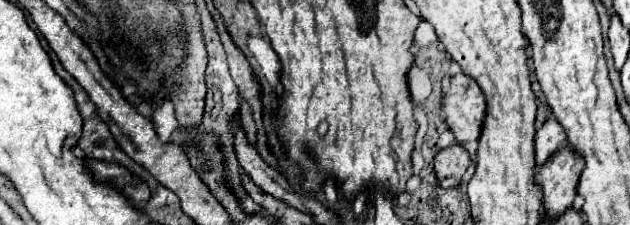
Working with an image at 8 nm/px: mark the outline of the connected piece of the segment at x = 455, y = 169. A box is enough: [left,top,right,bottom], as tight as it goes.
[434,142,472,188]

